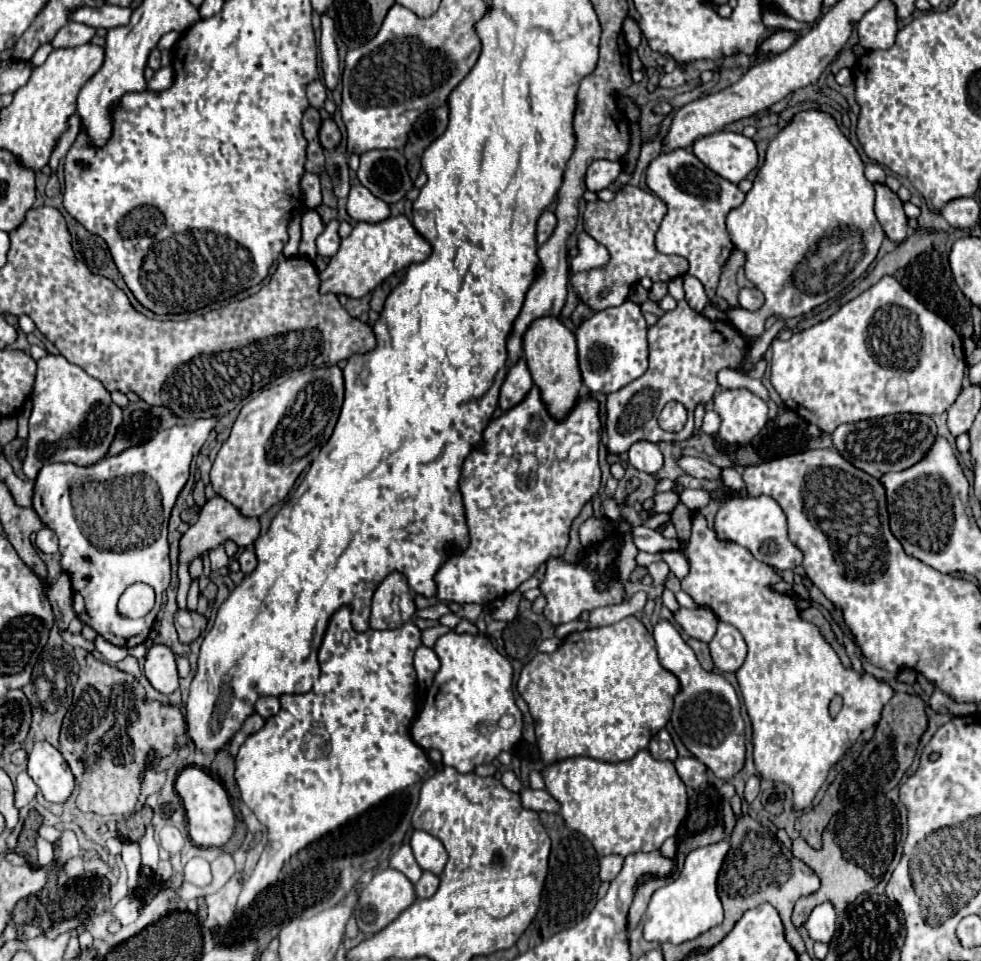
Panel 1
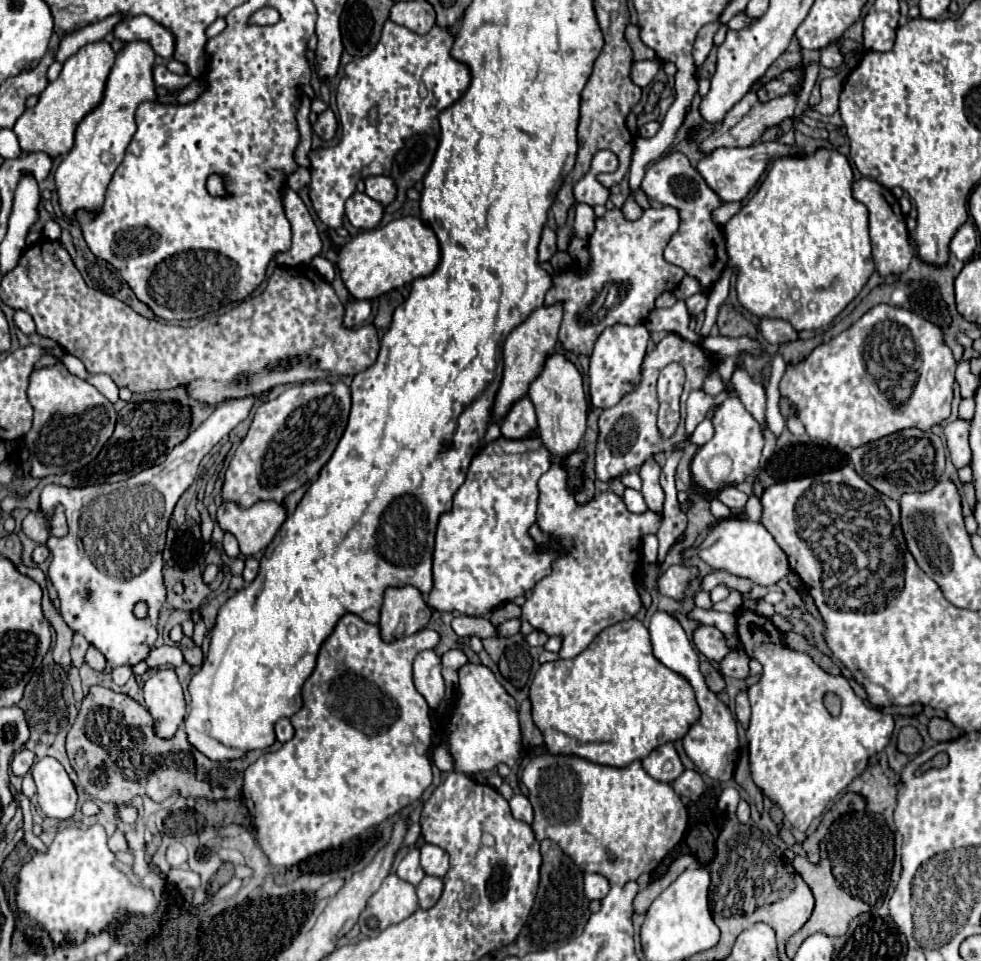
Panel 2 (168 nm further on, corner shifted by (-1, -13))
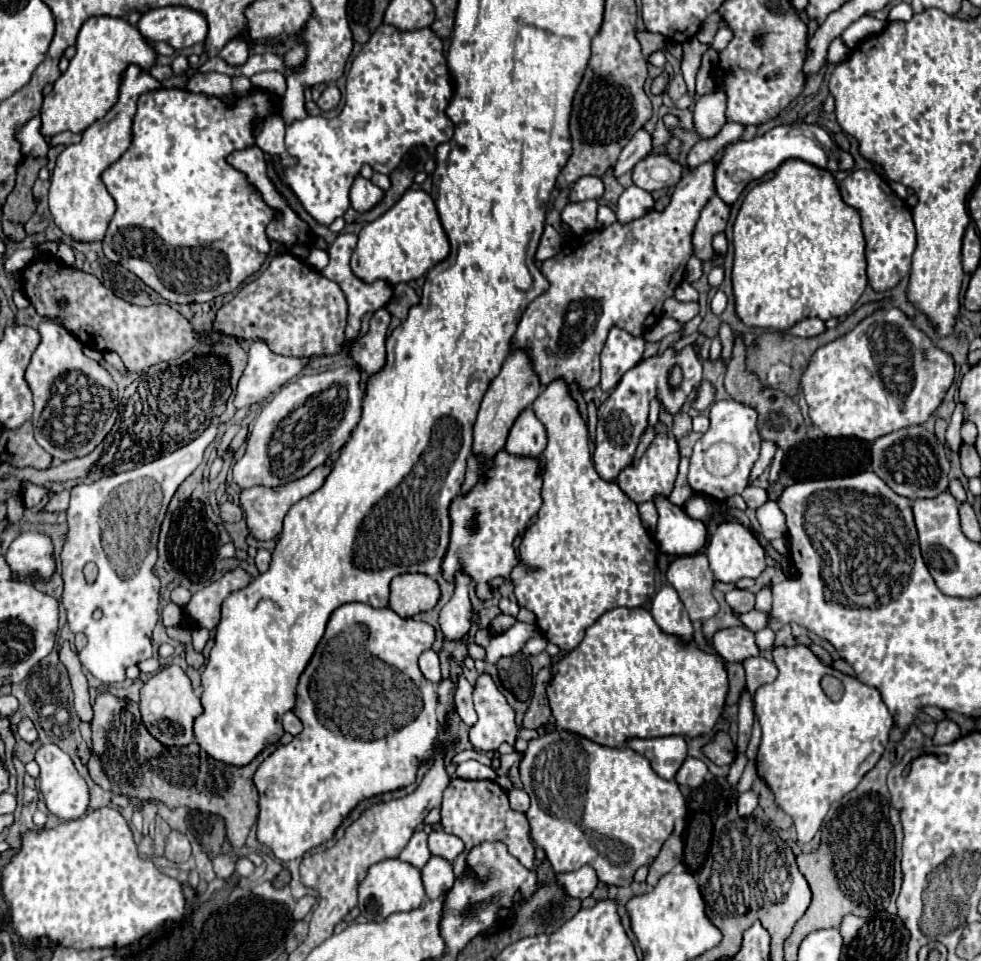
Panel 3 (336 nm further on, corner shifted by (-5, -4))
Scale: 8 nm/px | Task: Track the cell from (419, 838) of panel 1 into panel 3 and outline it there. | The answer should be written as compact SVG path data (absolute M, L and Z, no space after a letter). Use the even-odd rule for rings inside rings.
M434 830L428 836L428 848L434 856L442 856L446 860L454 860L458 854L462 854L464 850L464 842L458 836L452 834L444 834L444 830Z

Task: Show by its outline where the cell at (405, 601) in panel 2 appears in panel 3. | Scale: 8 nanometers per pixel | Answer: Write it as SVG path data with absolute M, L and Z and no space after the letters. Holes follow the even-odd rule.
M400 574L390 584L390 608L404 618L432 610L438 598L440 586L426 574Z

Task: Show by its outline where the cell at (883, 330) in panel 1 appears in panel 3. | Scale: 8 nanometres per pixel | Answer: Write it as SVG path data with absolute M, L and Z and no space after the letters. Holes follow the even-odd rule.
M876 310L864 318L854 330L820 346L802 376L802 390L810 406L812 424L826 436L854 436L862 440L876 440L894 430L926 422L940 406L946 390L954 380L954 360L948 352L936 348L924 332L916 330L912 322L898 310Z

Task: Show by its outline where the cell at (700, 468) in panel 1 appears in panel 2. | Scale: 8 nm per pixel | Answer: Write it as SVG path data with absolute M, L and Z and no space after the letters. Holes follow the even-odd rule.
M728 485L728 487L720 489L720 491L716 491L714 497L720 499L730 509L742 509L744 503L746 503L746 499L748 499L748 495L744 495L742 491L738 491L734 485Z

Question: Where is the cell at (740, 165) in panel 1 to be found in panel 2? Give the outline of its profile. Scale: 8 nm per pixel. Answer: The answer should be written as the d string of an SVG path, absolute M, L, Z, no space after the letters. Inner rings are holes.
M768 141L768 143L758 143L752 147L720 147L714 149L708 157L702 157L698 163L698 171L700 175L706 179L706 183L712 187L712 191L724 201L742 201L750 189L758 183L760 175L766 171L766 165L772 157L784 157L784 155L796 155L794 147L776 143L776 141Z

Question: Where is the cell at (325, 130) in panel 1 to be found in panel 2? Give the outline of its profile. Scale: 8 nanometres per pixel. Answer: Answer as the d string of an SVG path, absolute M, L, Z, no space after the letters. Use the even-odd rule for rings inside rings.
M326 109L322 115L318 115L318 121L314 123L314 133L322 139L322 141L330 141L336 135L336 117L330 109Z

